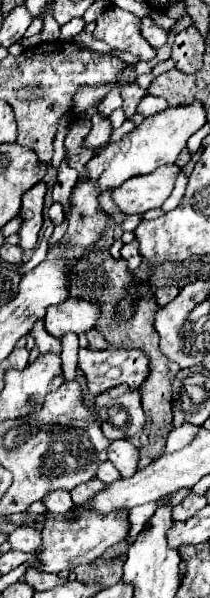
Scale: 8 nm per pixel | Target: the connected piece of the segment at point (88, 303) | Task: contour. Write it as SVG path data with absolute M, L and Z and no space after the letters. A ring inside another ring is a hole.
M68 298L60 306L52 306L46 312L44 324L46 330L60 338L68 332L82 334L94 328L96 320L100 318L100 304L92 300L82 300L82 298Z

